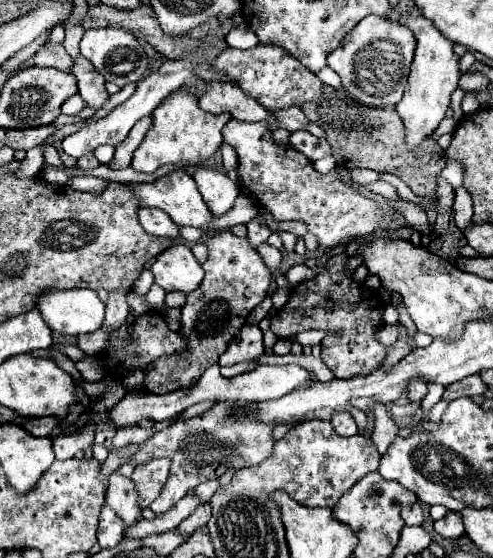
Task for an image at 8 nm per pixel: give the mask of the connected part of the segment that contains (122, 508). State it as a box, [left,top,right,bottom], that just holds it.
[106,471,142,527]

